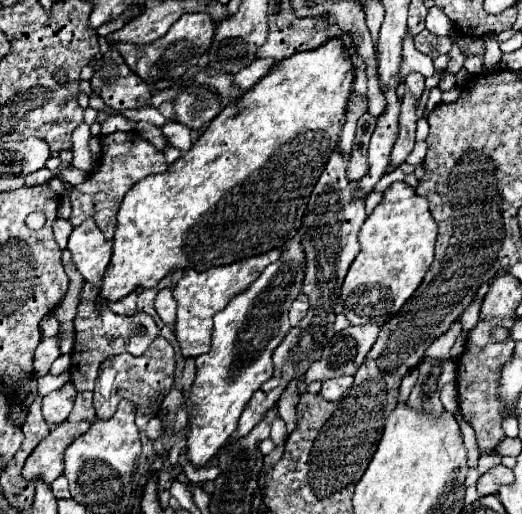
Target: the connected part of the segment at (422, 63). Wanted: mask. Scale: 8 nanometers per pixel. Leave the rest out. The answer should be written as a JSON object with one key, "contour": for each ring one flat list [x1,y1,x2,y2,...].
{"contour":[[406,30,406,38,404,38,404,68,400,68,400,82,406,80,406,76,410,72,420,72,422,76,432,76,434,74,434,64,432,64,432,58,418,52,414,48,414,42,412,42,412,34,410,30]]}

